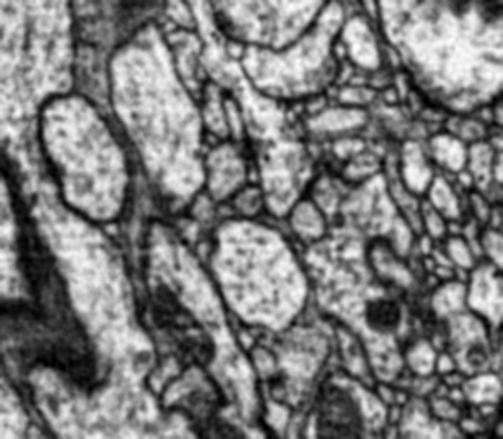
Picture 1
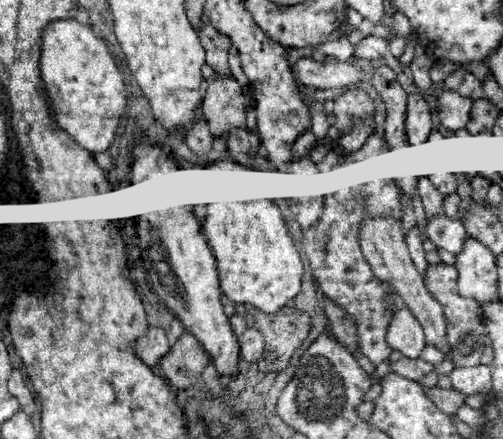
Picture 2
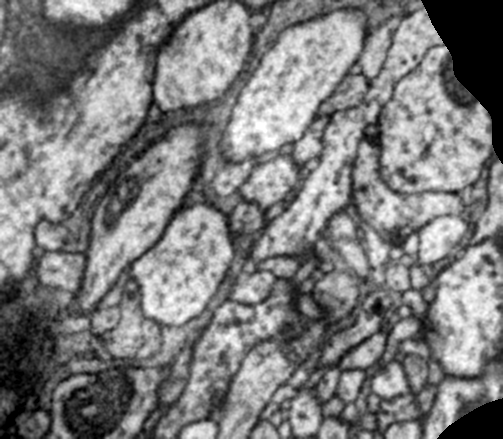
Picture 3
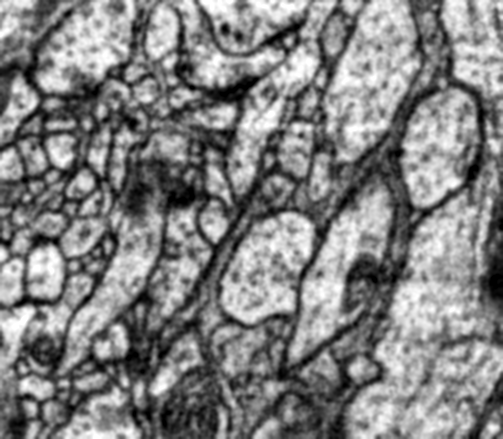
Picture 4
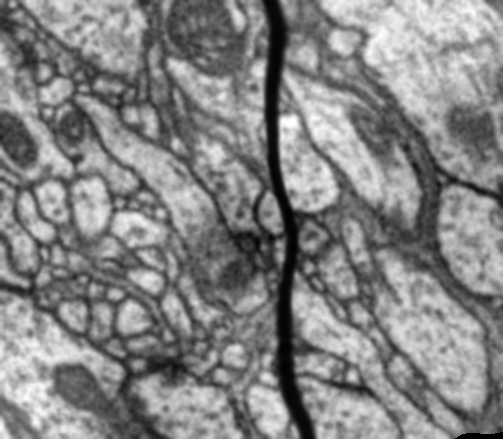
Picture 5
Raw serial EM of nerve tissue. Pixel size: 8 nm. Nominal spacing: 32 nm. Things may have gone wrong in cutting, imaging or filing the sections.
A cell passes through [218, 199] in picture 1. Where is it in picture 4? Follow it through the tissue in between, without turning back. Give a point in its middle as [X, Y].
[295, 151]

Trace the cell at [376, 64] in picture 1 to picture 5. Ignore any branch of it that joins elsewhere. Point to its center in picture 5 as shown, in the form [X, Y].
[269, 414]

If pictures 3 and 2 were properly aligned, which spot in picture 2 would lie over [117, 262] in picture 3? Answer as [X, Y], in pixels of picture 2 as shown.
[211, 304]

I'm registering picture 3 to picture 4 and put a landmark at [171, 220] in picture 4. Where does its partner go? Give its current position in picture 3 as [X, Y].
[275, 323]

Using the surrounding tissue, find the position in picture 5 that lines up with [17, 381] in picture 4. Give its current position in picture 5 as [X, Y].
[39, 100]

